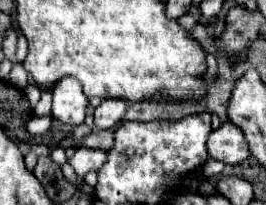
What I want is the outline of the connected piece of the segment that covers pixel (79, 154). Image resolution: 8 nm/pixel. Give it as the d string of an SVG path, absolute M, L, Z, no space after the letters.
M79 148L73 158L69 158L69 164L75 168L79 176L85 176L89 170L99 170L107 162L105 150L93 150L93 148Z

